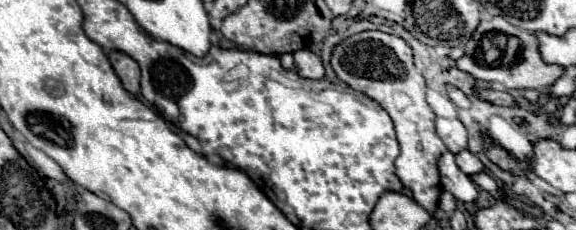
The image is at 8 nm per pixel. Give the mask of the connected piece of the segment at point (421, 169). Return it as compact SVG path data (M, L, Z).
M363 31L341 41L331 55L331 67L341 83L357 89L377 101L393 119L399 157L395 159L395 173L411 193L411 197L429 213L435 213L441 195L437 159L447 151L445 143L435 133L435 113L425 101L427 85L423 75L413 65L411 47L395 35L381 31Z

